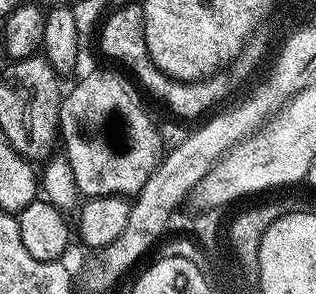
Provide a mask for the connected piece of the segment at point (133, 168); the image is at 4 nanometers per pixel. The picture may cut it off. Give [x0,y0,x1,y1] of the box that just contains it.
[58,68,164,197]

